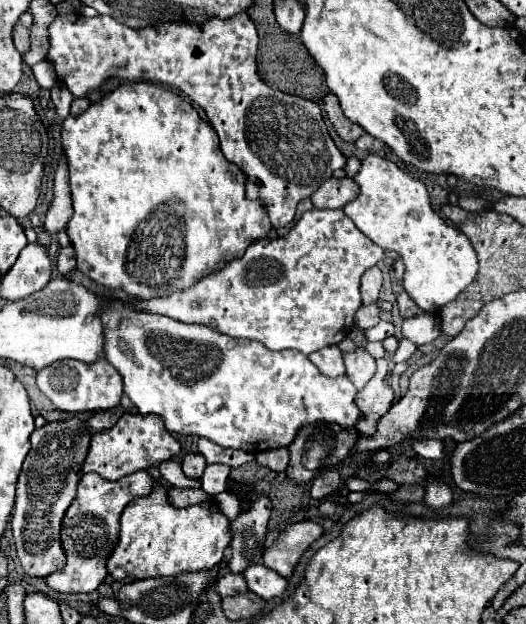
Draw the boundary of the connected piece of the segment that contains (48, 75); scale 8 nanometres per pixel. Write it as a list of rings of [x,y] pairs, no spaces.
[[[38,62],[38,64],[34,64],[32,66],[32,74],[34,74],[34,78],[36,78],[36,82],[38,82],[38,86],[40,88],[44,88],[44,90],[50,90],[54,84],[56,84],[56,74],[54,74],[54,68],[52,68],[52,64],[50,62]]]

